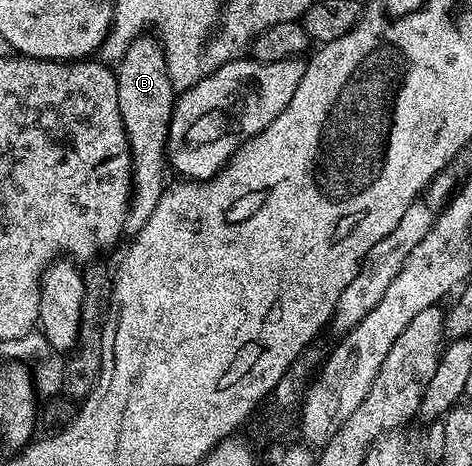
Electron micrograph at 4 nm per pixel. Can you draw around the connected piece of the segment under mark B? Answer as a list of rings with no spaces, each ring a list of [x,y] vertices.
[[[142,37],[133,40],[125,50],[124,57],[116,64],[115,70],[119,113],[123,117],[133,162],[133,193],[129,196],[129,216],[125,218],[125,230],[136,233],[143,229],[143,225],[147,225],[147,217],[155,213],[155,205],[159,205],[159,197],[167,186],[165,171],[167,172],[169,126],[173,116],[175,92],[167,73],[165,51],[156,38]]]

